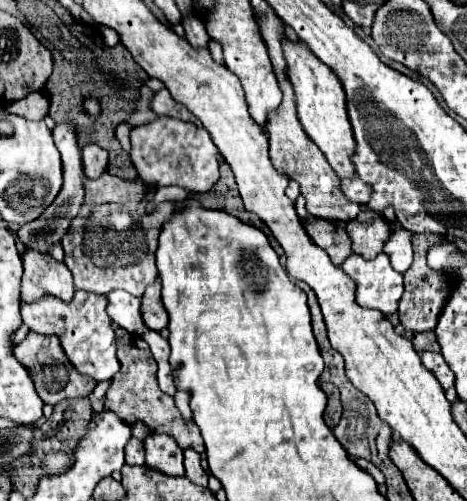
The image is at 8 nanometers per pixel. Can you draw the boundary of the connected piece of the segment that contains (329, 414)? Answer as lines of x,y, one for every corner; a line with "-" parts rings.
322,384
322,390
328,394
328,406
326,406
326,412
324,412
324,420
330,428
334,428
340,420
340,414
342,414
340,392
332,384

